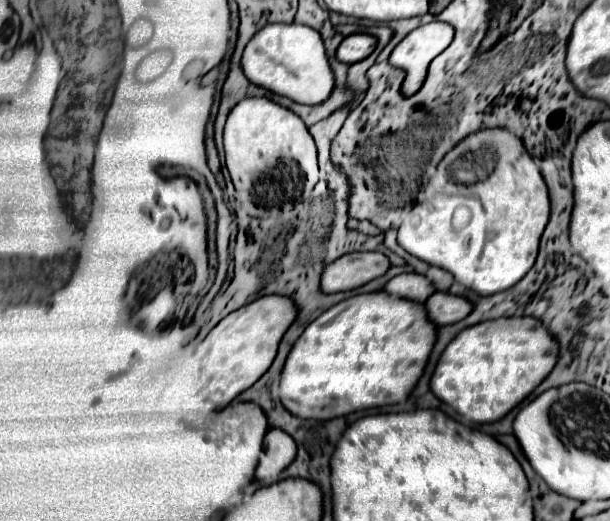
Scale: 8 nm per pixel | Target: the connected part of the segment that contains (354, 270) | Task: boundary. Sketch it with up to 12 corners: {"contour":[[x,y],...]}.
{"contour":[[353,252],[325,268],[327,294],[355,290],[383,276],[389,258]]}

